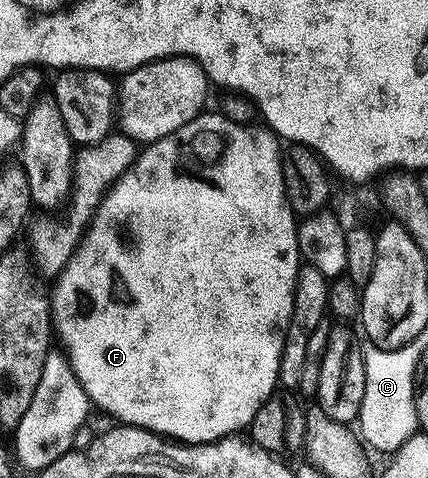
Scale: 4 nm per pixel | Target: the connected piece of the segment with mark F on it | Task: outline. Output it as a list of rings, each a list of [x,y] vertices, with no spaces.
[[[200,113],[193,121],[181,125],[173,133],[165,137],[156,139],[154,143],[148,143],[138,152],[135,164],[115,183],[115,186],[108,191],[107,195],[100,203],[98,211],[95,212],[95,218],[91,220],[86,231],[83,232],[83,238],[79,240],[79,248],[73,253],[73,257],[65,266],[63,272],[54,280],[50,288],[51,296],[51,317],[57,326],[58,332],[61,331],[61,337],[65,346],[68,358],[71,361],[71,367],[77,373],[81,385],[85,389],[87,398],[91,400],[96,408],[100,407],[107,415],[112,415],[112,420],[118,421],[123,425],[133,427],[144,427],[146,431],[154,431],[157,435],[162,435],[169,439],[174,439],[180,443],[212,443],[214,439],[224,439],[226,435],[234,435],[250,428],[253,417],[257,409],[269,398],[276,394],[275,387],[279,383],[279,362],[283,352],[283,342],[287,336],[287,330],[293,317],[293,297],[295,296],[295,282],[299,276],[301,266],[301,256],[299,254],[299,242],[297,241],[297,216],[291,211],[287,203],[285,185],[283,184],[281,143],[270,130],[251,132],[250,126],[242,123],[229,121],[222,113],[207,115]]]

